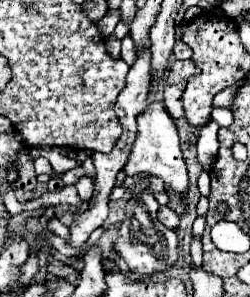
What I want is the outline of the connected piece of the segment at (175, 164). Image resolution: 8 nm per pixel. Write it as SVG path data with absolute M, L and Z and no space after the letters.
M158 101L150 103L148 109L138 117L138 135L136 141L132 145L128 163L124 165L126 175L136 175L136 173L152 173L154 177L162 179L164 189L168 193L174 195L188 195L188 171L186 171L186 163L180 151L180 141L178 141L178 133L176 133L176 125L172 121L172 117L168 115L166 107Z

